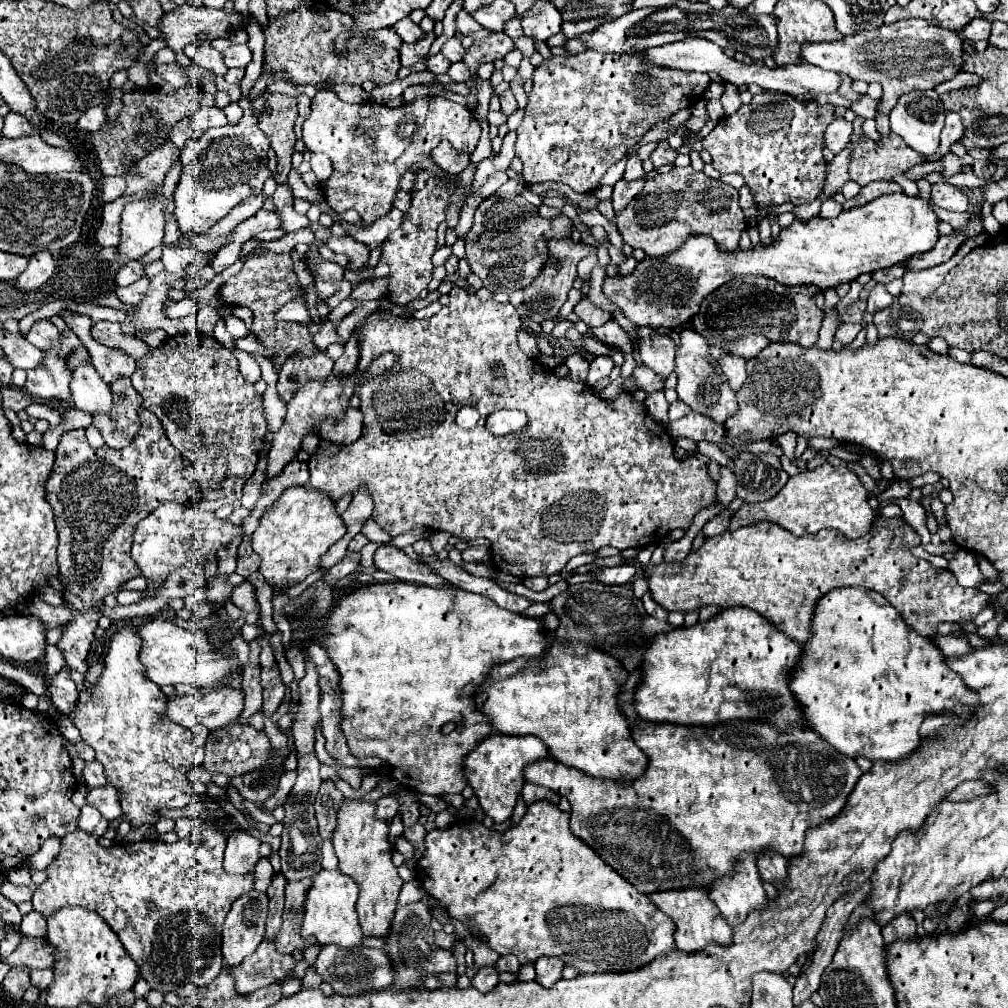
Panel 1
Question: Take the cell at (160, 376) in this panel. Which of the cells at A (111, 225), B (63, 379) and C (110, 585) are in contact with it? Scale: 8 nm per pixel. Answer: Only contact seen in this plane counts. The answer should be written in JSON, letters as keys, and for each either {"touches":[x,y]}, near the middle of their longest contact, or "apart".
{"A":"apart","B":"apart","C":{"touches":[166,434]}}

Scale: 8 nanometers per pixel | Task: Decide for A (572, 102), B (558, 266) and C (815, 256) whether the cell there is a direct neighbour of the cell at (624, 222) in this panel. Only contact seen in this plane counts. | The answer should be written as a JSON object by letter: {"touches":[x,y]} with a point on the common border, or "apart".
{"A":"apart","B":"apart","C":{"touches":[688,240]}}

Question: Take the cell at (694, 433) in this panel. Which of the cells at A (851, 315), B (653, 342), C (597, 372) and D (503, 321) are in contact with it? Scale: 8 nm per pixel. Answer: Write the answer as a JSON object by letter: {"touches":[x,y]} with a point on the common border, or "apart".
{"A":"apart","B":"apart","C":"apart","D":{"touches":[669,433]}}

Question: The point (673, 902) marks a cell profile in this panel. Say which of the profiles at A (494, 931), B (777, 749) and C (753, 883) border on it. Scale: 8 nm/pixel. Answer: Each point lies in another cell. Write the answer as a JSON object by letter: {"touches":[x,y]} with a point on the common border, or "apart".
{"A":{"touches":[667,916]},"B":{"touches":[679,888]},"C":{"touches":[719,910]}}

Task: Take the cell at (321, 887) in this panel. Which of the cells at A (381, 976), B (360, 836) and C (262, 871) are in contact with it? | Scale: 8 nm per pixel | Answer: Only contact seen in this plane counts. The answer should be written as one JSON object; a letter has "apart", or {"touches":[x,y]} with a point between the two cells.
{"A":{"touches":[341,946]},"B":{"touches":[356,900]},"C":"apart"}

